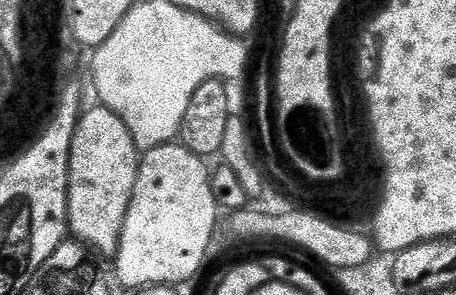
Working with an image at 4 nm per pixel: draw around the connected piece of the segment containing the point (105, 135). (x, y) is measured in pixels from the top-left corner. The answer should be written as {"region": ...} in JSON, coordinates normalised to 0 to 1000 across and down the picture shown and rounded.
{"region":[[[211,353],[204,373],[186,369],[175,390],[175,417],[167,424],[158,464],[149,546],[149,776],[204,851],[221,847],[237,868],[252,864],[305,566],[303,498],[272,410],[226,353]]]}

